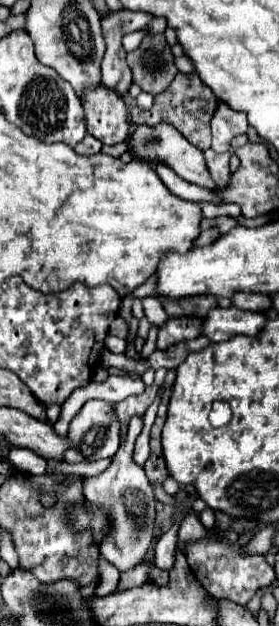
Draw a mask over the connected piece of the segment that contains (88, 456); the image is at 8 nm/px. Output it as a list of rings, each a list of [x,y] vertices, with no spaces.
[[[88,400],[70,422],[68,440],[70,440],[70,448],[66,450],[66,462],[70,464],[78,464],[84,460],[112,458],[120,446],[120,422],[114,416],[112,404],[102,400]]]

